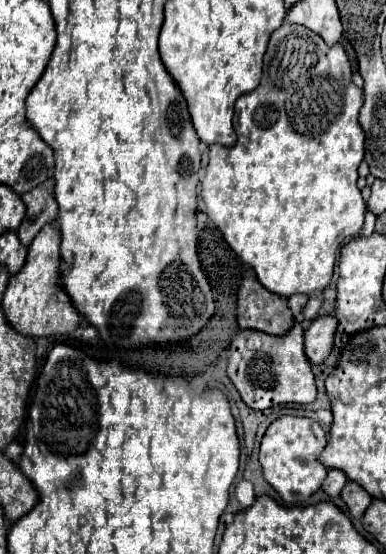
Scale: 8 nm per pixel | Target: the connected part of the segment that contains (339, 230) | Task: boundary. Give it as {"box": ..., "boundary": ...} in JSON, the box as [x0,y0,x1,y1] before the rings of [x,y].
{"box":[200,23,366,297],"boundary":[[[284,23],[280,29],[276,29],[270,35],[268,51],[264,55],[264,71],[262,71],[260,85],[254,91],[244,93],[236,99],[236,109],[234,109],[234,129],[238,133],[236,145],[234,147],[210,145],[210,161],[200,185],[200,195],[206,203],[206,213],[212,219],[212,223],[222,231],[224,239],[234,249],[234,253],[256,271],[258,281],[272,293],[278,293],[284,297],[290,297],[294,293],[304,293],[304,295],[320,293],[324,287],[330,285],[334,263],[336,263],[336,251],[340,243],[344,245],[348,239],[356,237],[362,229],[366,203],[360,195],[360,189],[356,187],[358,165],[364,159],[364,131],[358,121],[362,103],[364,103],[364,91],[352,83],[352,67],[350,67],[346,49],[340,43],[336,43],[334,47],[328,47],[320,35],[314,35],[314,31],[292,25],[292,23]]]}

